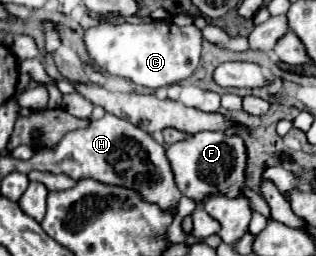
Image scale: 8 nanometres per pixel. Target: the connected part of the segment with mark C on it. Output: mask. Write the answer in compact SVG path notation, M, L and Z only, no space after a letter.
M161 21L123 25L103 23L99 27L85 31L85 45L89 51L89 59L95 67L111 75L127 77L137 85L145 85L151 89L173 85L187 79L199 63L201 41L203 37L199 27L179 27L175 23L167 25Z

